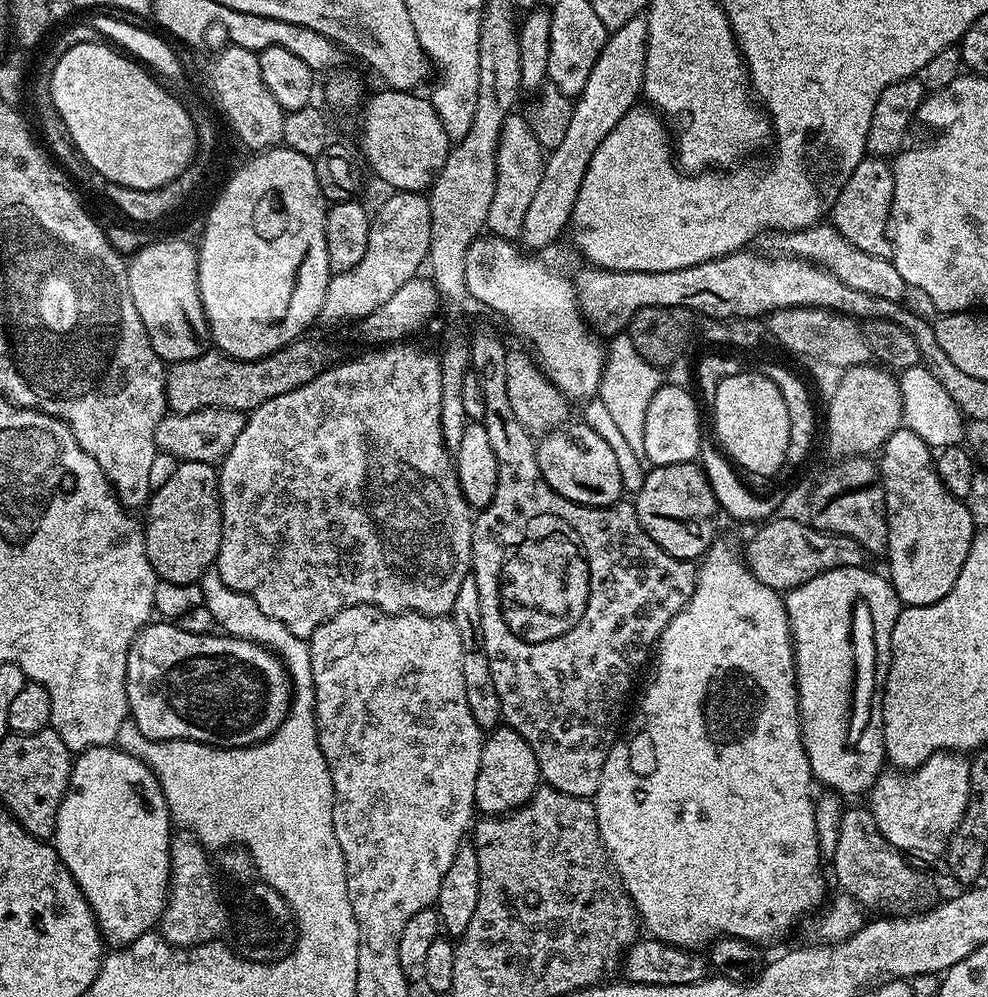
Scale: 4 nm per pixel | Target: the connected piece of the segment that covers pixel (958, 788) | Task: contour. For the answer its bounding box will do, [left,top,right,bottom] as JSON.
[870,752,972,856]

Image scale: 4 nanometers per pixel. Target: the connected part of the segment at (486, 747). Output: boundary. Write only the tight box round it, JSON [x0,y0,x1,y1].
[474,726,541,816]

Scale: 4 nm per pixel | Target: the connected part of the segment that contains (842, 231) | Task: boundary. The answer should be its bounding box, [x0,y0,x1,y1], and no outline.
[830,155,894,257]

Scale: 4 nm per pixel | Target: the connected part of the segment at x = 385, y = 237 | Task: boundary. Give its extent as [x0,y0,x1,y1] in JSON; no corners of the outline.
[319,191,430,324]

